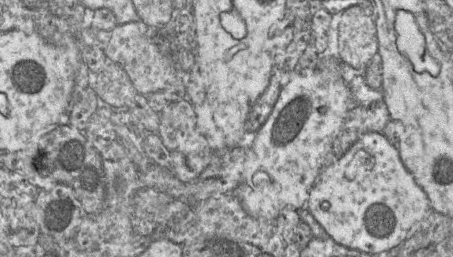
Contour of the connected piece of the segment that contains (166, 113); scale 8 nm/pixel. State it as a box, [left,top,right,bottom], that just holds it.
[157,99,212,182]

